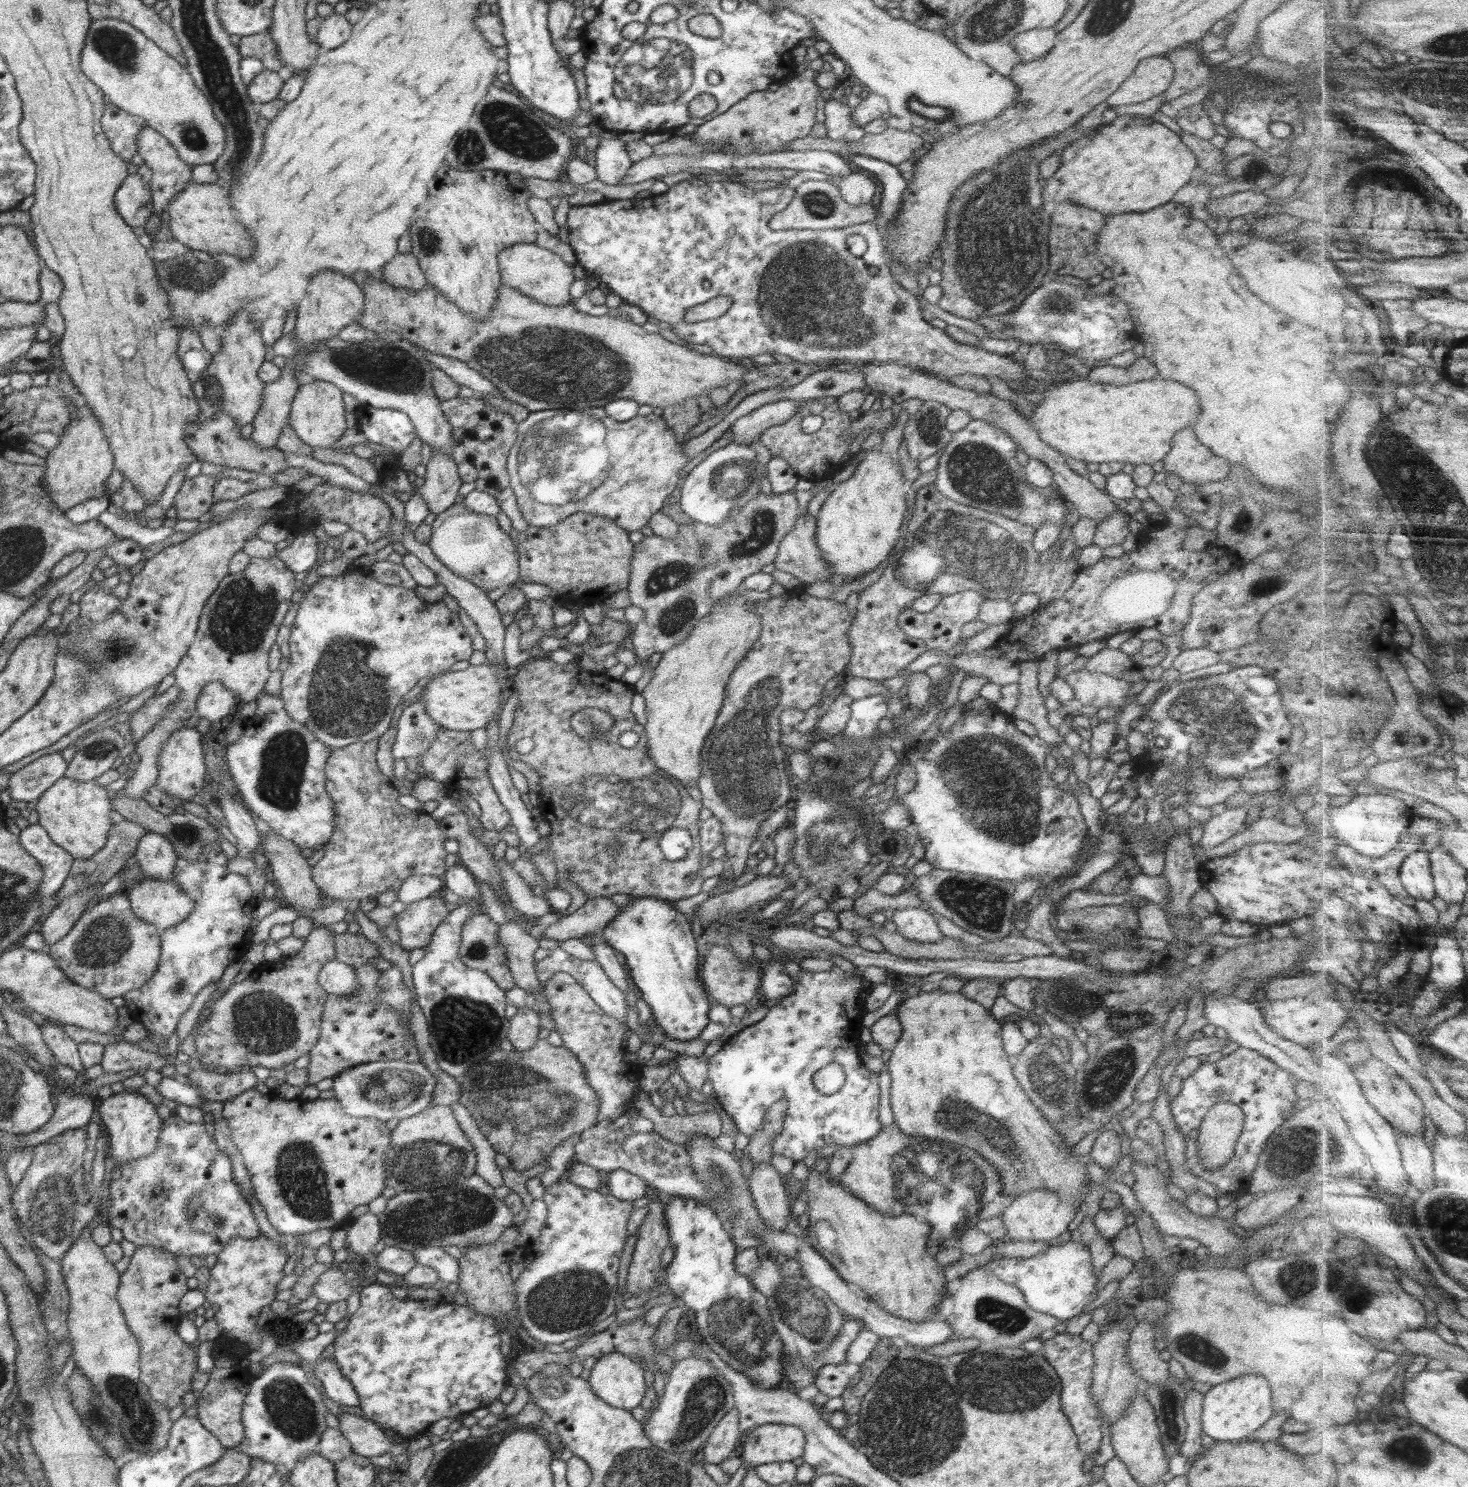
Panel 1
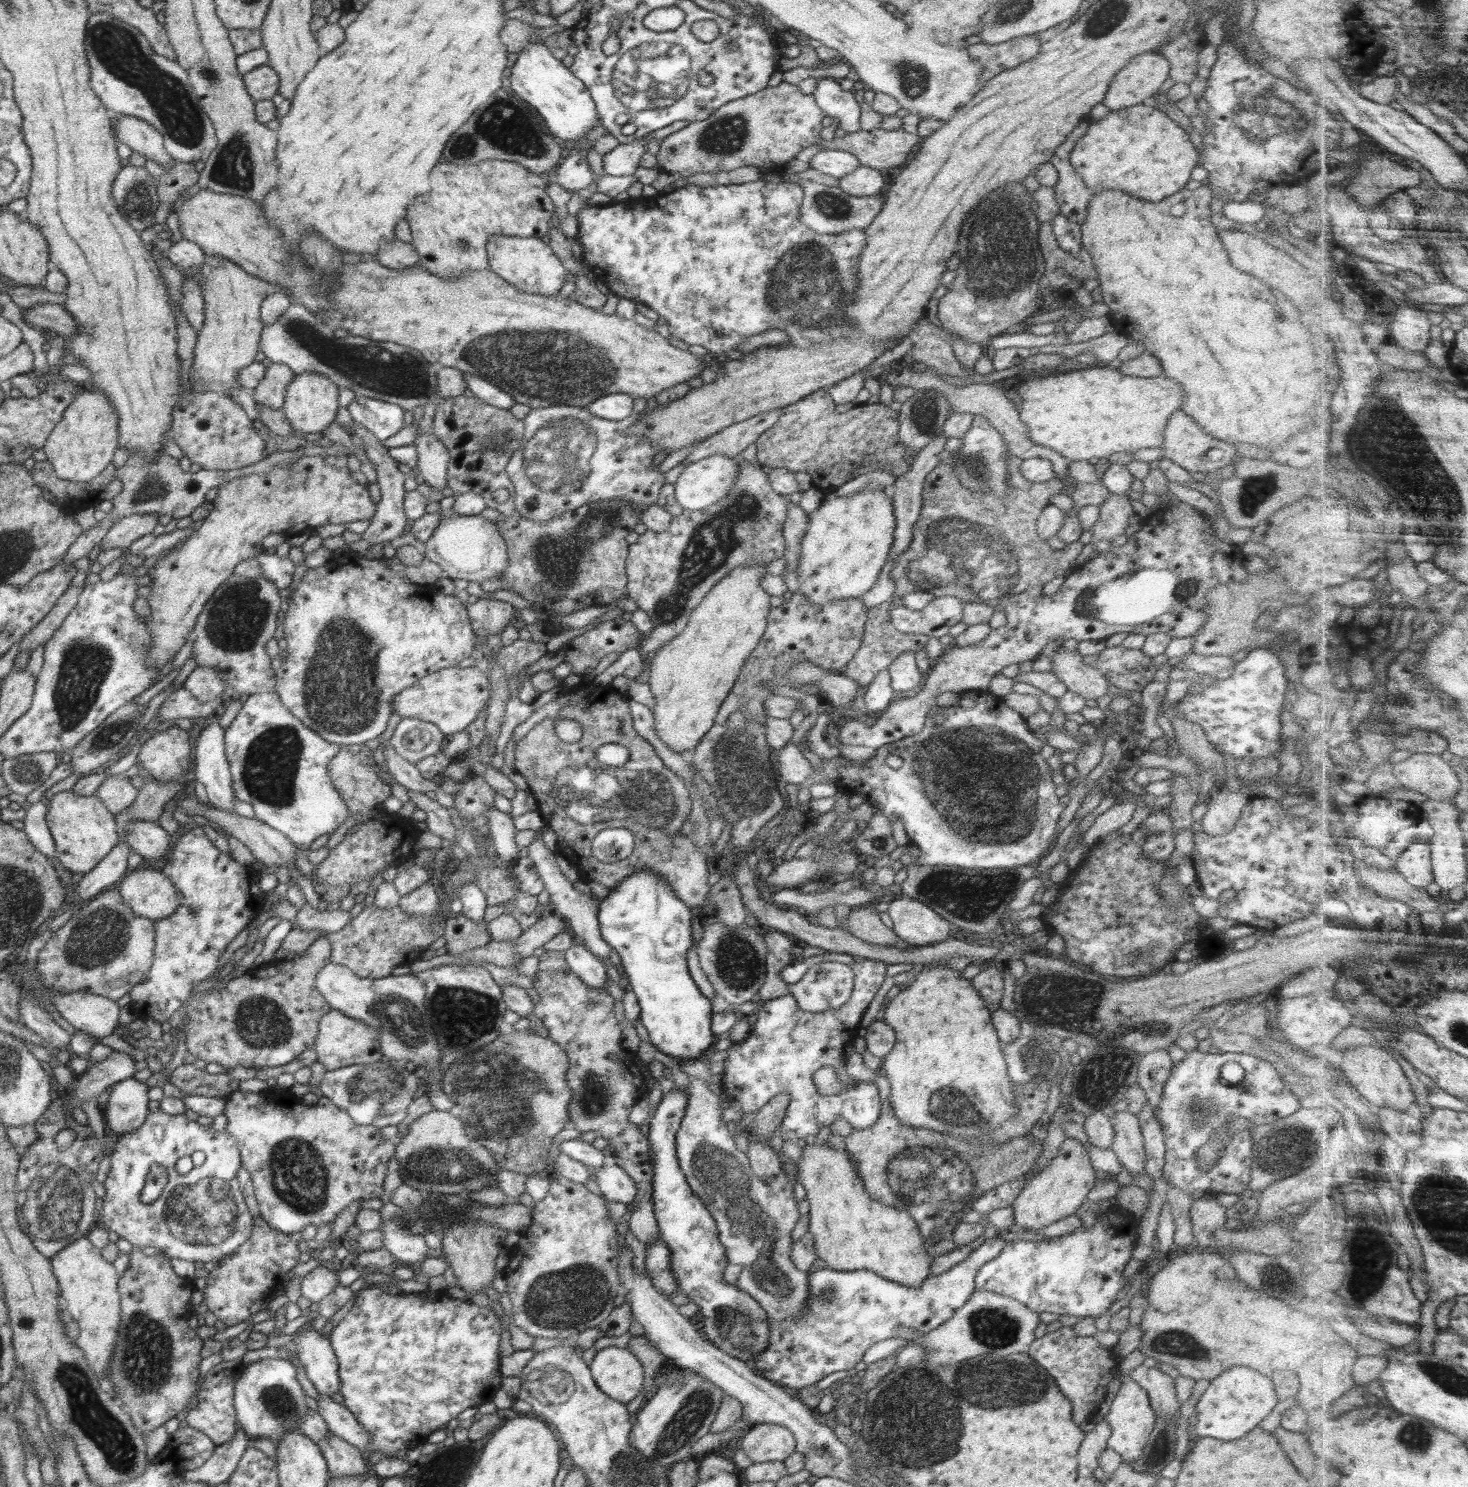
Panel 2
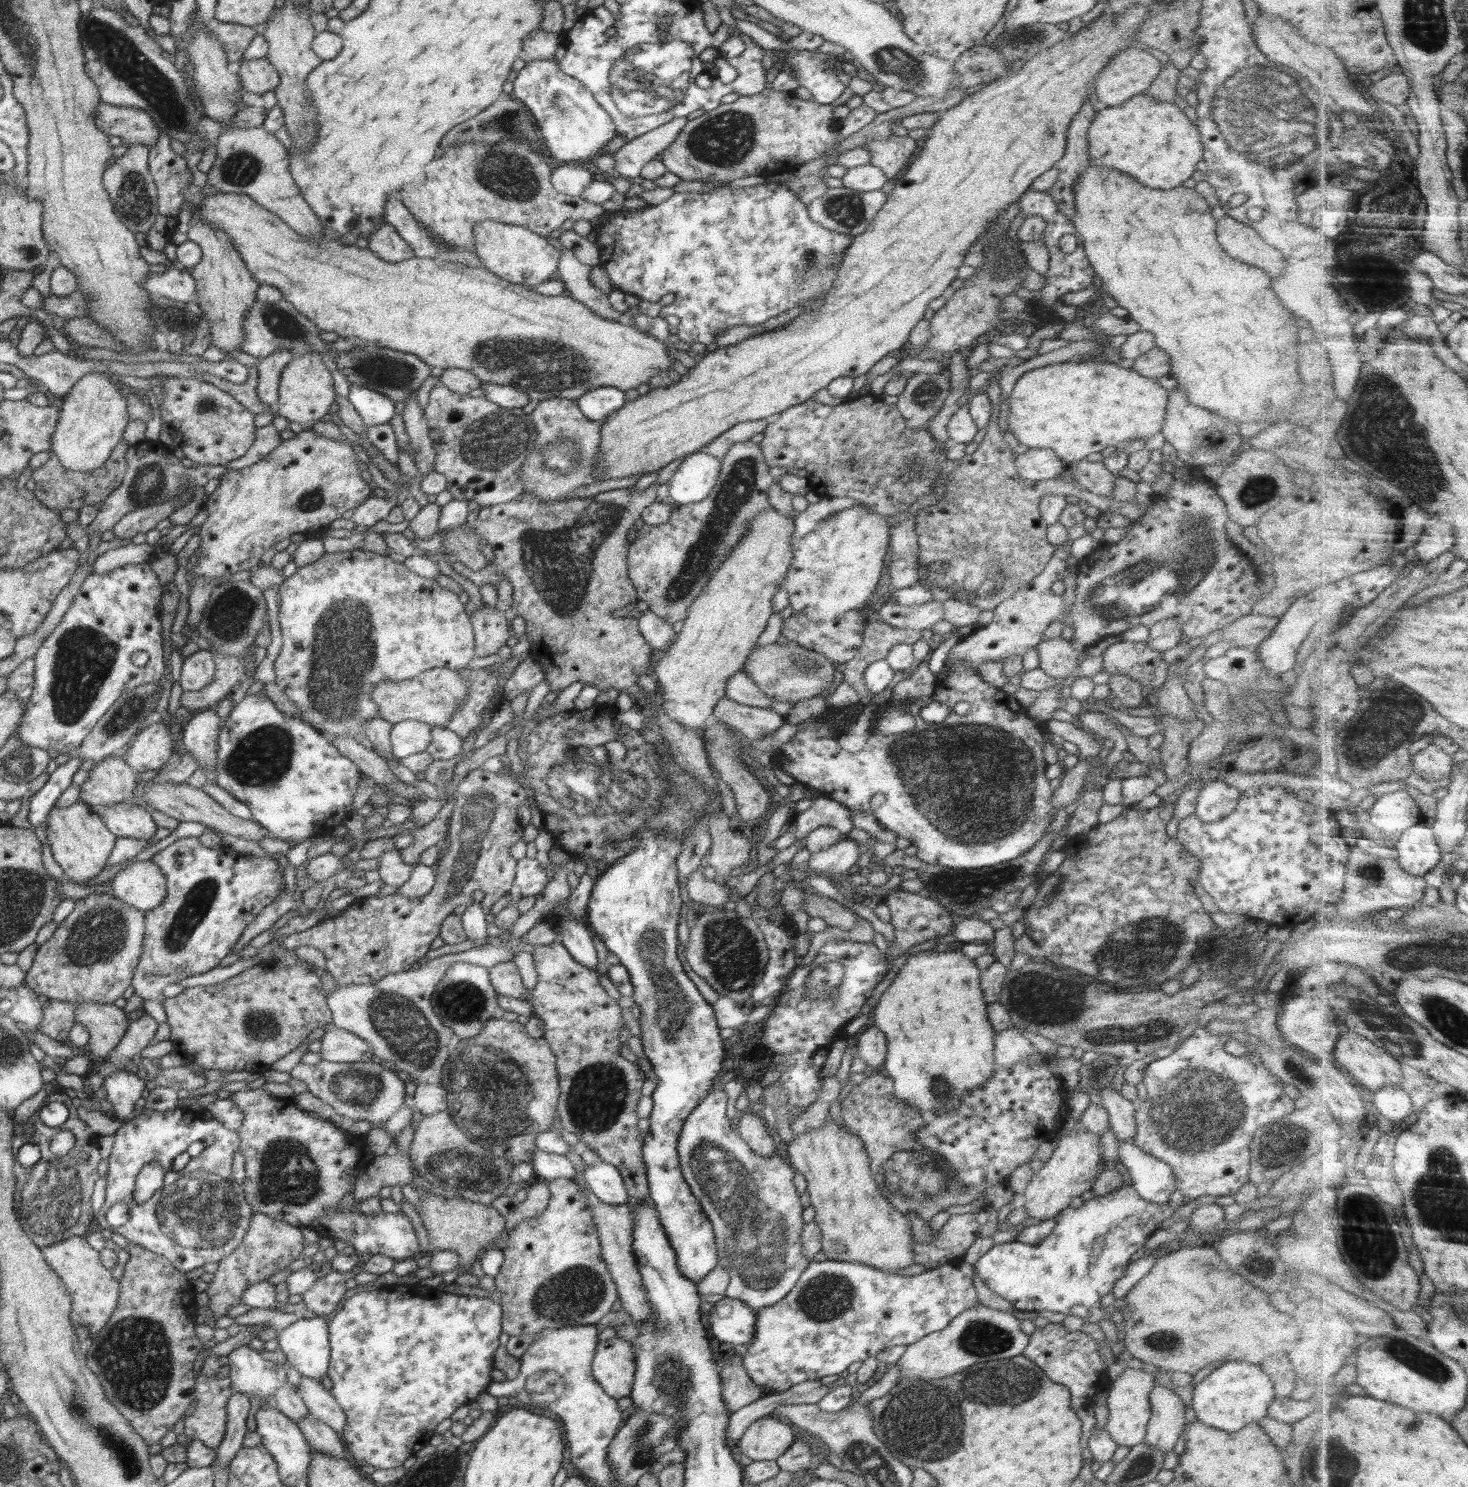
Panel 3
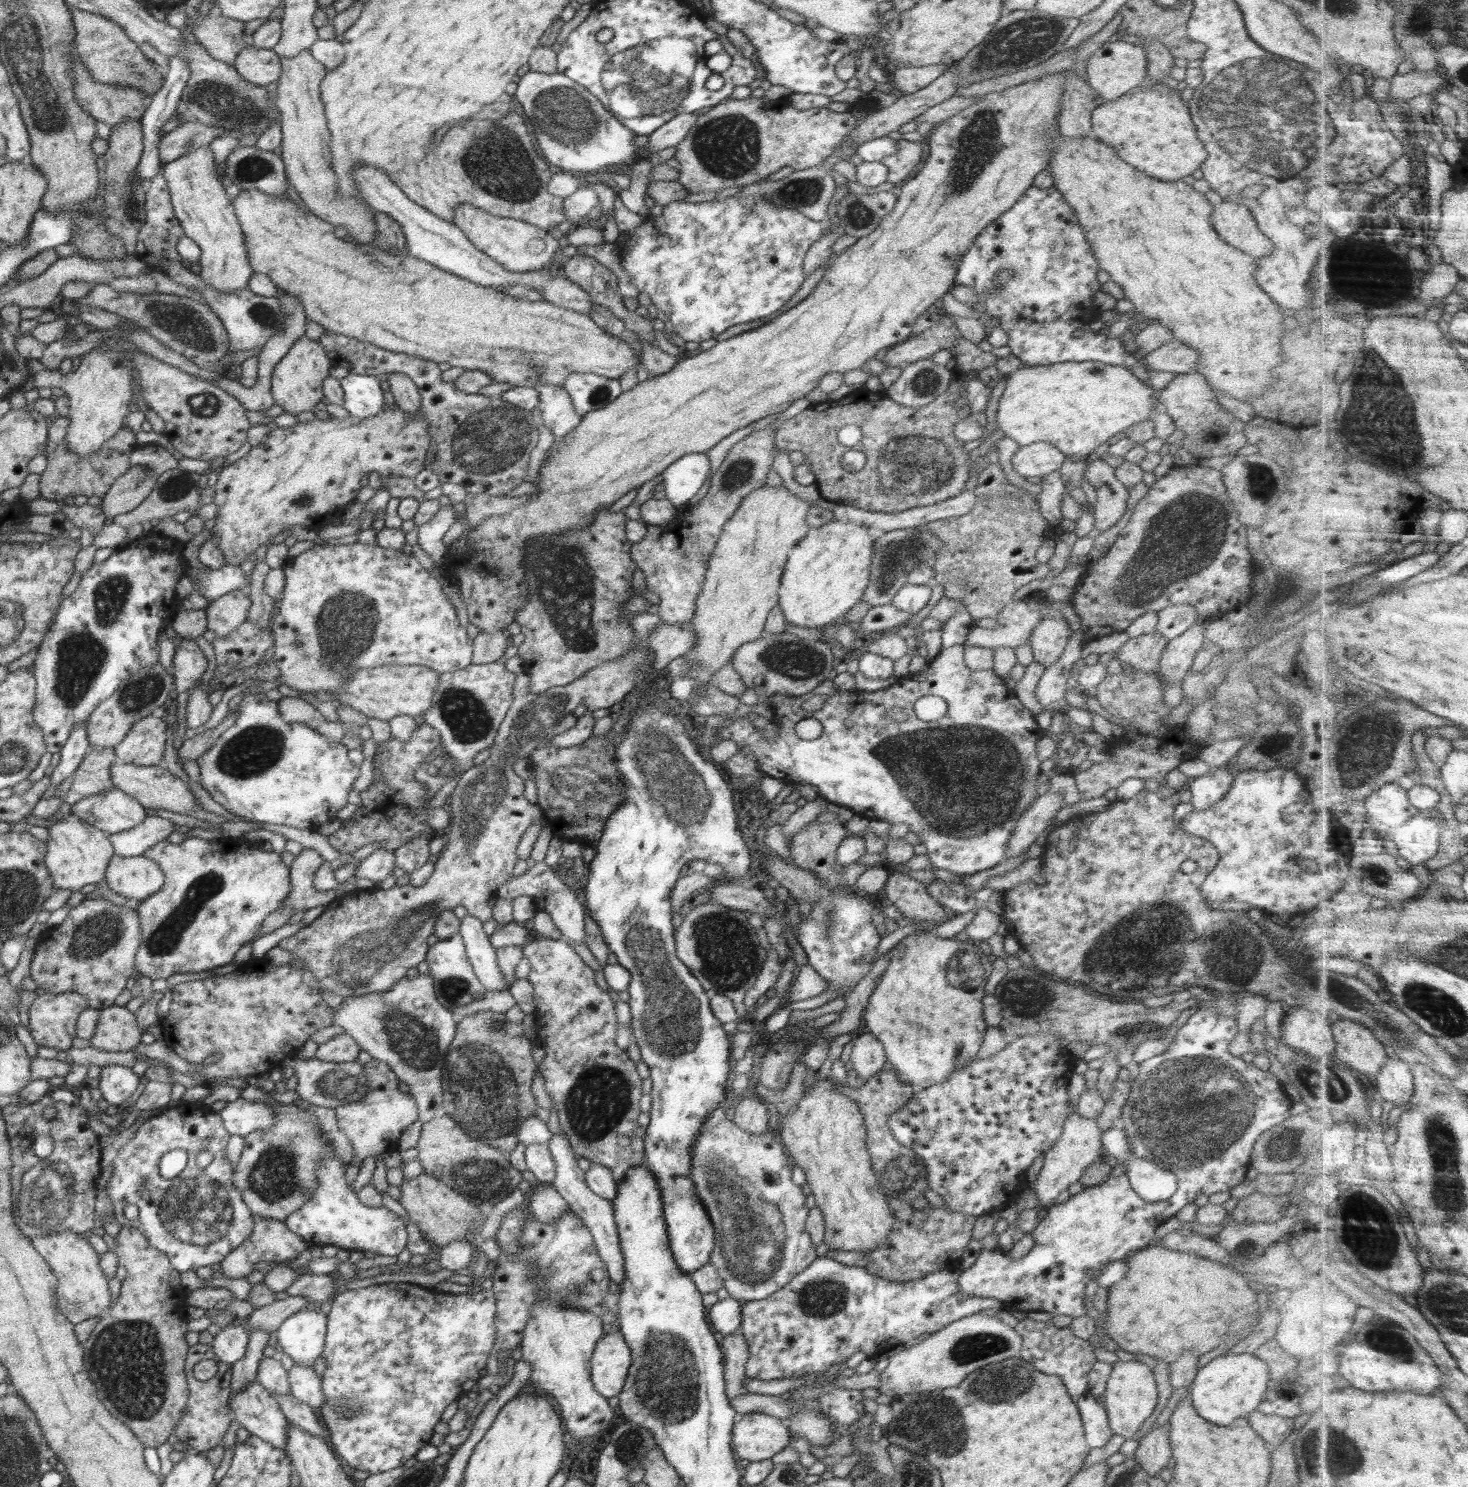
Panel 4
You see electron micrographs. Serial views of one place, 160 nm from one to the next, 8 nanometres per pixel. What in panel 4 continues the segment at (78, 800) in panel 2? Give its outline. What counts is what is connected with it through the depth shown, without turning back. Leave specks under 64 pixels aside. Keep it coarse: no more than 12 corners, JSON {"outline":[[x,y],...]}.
{"outline":[[73,812],[49,828],[56,890],[96,887],[115,854],[107,833]]}

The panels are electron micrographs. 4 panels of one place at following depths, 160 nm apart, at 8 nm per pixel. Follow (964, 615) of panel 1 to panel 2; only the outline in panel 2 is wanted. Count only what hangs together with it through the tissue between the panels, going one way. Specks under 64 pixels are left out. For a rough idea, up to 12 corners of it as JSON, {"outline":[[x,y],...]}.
{"outline":[[936,597],[923,610],[897,603],[890,623],[901,633],[940,639],[962,622],[964,604]]}

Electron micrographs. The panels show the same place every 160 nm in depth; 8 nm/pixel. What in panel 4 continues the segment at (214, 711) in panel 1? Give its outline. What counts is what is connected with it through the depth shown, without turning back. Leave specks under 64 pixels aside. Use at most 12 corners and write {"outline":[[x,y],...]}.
{"outline":[[184,639],[173,658],[177,694],[194,688],[208,659]]}

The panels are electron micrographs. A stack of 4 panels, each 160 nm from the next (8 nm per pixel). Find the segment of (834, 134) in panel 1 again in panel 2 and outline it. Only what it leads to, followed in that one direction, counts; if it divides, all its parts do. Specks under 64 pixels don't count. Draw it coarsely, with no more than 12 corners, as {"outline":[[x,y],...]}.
{"outline":[[819,78],[812,95],[847,134],[862,130],[853,91]]}

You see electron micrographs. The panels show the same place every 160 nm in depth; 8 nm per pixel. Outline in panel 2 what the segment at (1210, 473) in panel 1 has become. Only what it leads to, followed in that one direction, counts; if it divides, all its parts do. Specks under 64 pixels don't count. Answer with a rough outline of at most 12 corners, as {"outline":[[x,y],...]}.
{"outline":[[1182,410],[1164,429],[1163,456],[1190,472],[1239,457]]}

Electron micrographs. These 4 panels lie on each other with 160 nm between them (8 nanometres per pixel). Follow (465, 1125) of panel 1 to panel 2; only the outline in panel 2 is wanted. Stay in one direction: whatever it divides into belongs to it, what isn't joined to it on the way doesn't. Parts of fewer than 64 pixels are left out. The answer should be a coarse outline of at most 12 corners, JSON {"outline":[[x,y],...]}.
{"outline":[[329,962],[315,985],[379,1030],[384,1059],[428,1070],[425,1094],[452,1111],[422,975],[369,979]]}

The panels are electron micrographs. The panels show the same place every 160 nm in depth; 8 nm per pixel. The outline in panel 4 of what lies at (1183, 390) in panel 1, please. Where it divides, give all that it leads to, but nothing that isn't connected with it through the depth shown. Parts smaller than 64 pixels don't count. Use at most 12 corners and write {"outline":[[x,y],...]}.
{"outline":[[1094,361],[1009,374],[997,428],[1069,459],[1150,420],[1154,388]]}

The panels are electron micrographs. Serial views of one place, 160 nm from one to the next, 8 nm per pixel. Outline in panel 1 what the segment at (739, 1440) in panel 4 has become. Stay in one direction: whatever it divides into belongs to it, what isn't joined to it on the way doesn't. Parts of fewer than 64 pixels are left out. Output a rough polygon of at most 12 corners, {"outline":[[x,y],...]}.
{"outline":[[797,1426],[744,1433],[745,1467],[793,1461],[804,1452]]}

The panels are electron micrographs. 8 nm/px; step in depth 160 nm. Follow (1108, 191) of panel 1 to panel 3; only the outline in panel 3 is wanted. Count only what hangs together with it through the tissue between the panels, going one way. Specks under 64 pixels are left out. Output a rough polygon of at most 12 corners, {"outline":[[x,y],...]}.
{"outline":[[1147,92],[1096,111],[1089,166],[1158,190],[1202,159],[1196,125]]}

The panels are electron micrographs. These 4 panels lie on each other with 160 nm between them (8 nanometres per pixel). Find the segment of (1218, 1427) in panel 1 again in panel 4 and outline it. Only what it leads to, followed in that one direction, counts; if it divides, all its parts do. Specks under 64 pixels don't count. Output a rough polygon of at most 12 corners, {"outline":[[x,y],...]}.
{"outline":[[1252,1354],[1217,1356],[1189,1396],[1228,1426],[1264,1400],[1268,1366]]}

